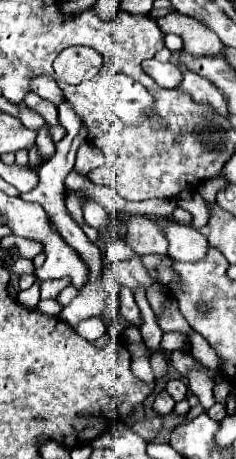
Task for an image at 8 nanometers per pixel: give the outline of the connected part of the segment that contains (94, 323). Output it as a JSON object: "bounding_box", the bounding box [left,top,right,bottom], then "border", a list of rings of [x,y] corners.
{"bounding_box":[75,319,105,341],"border":[[[85,319],[85,321],[81,321],[77,327],[75,327],[75,331],[83,337],[83,339],[87,339],[87,341],[95,341],[95,339],[99,339],[101,335],[105,335],[105,323],[101,321],[101,319]]]}

